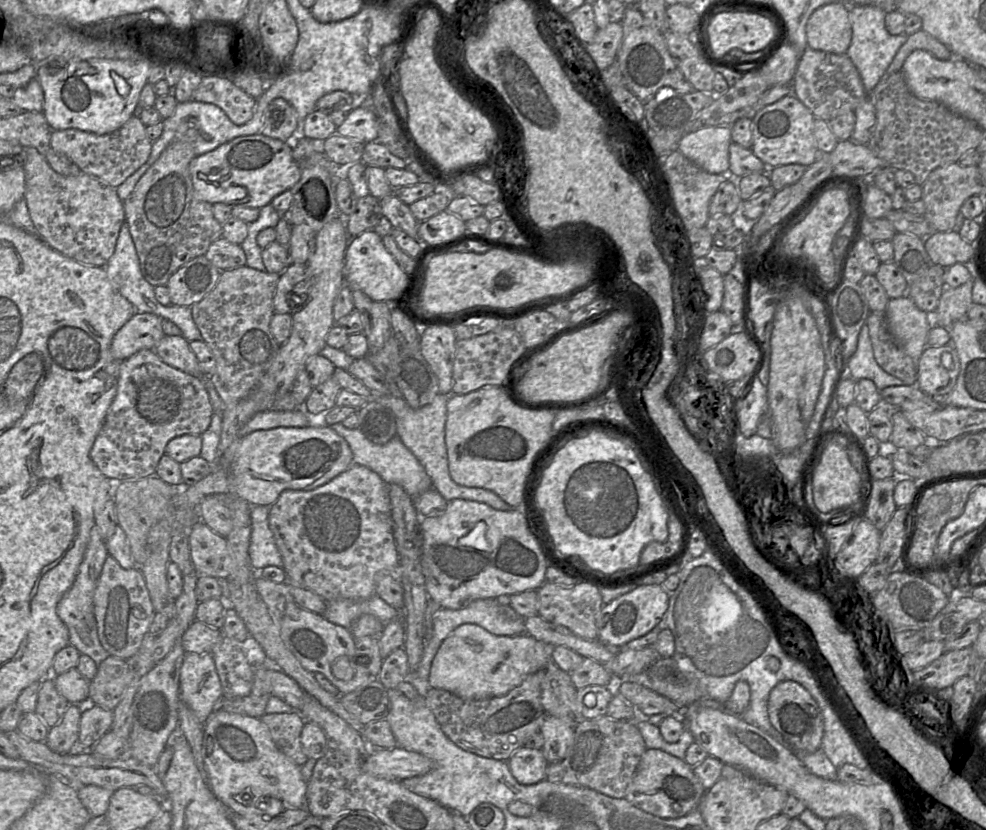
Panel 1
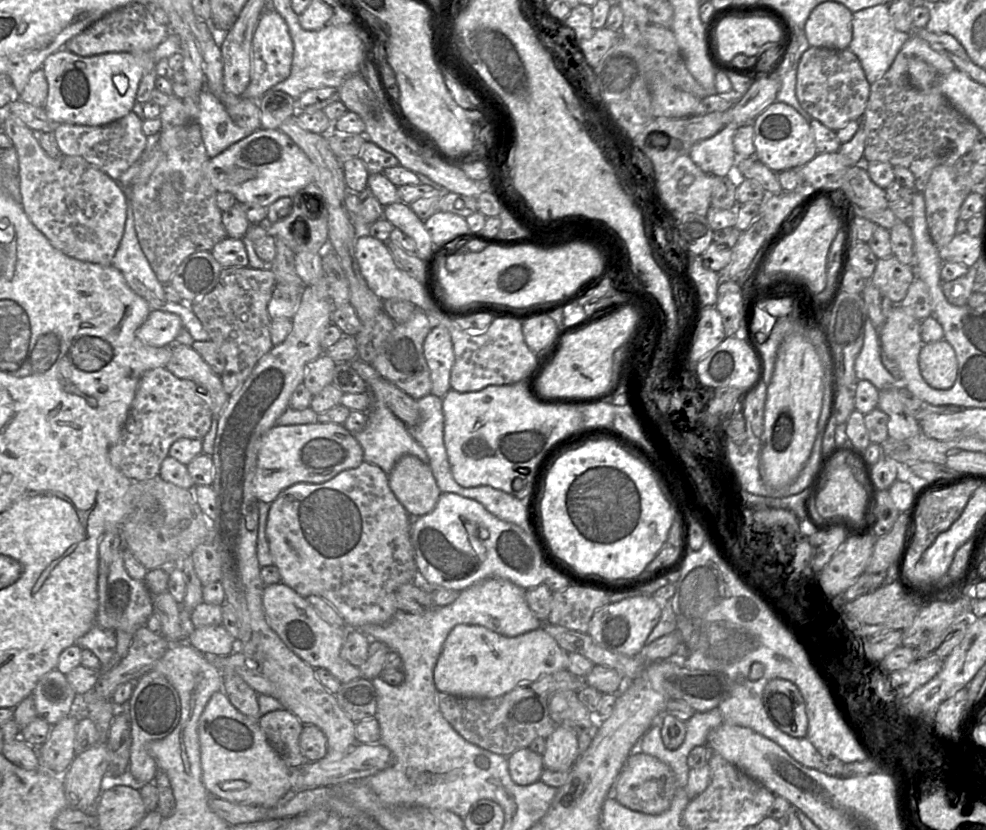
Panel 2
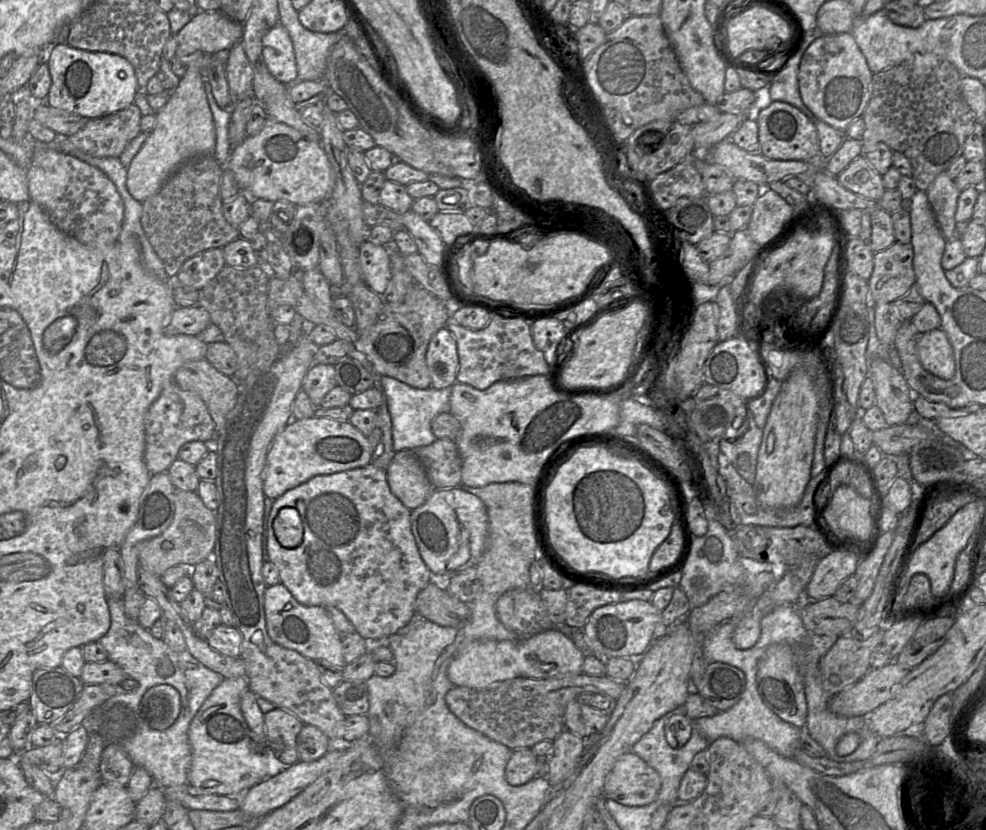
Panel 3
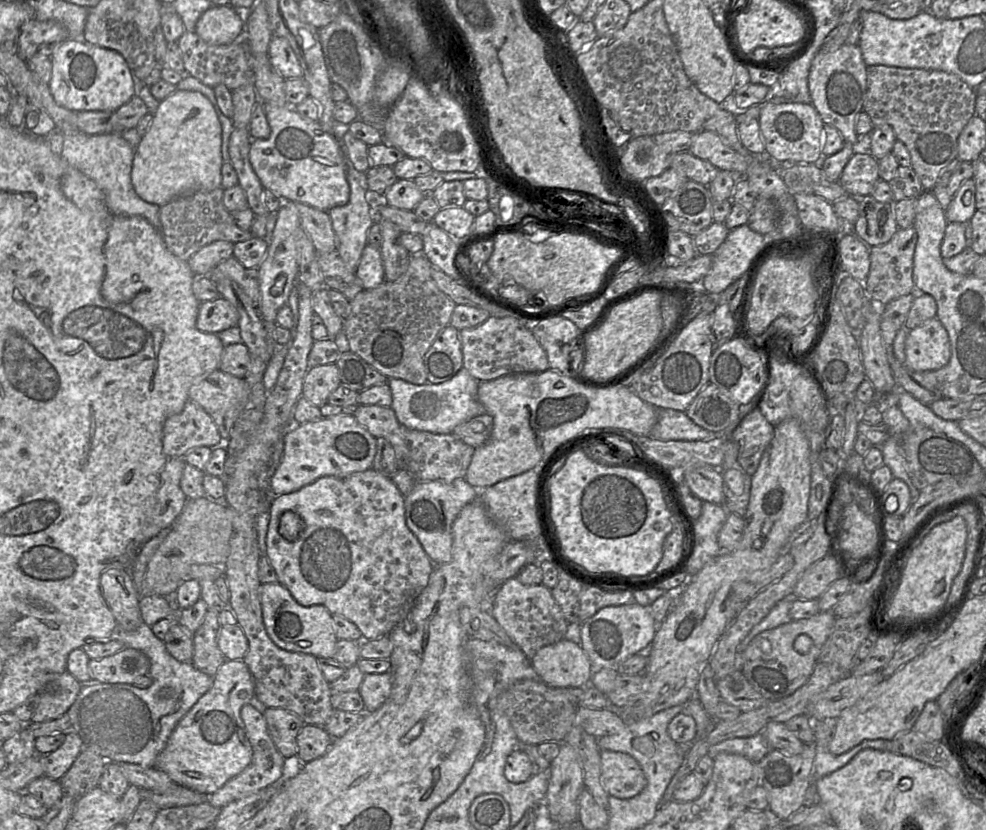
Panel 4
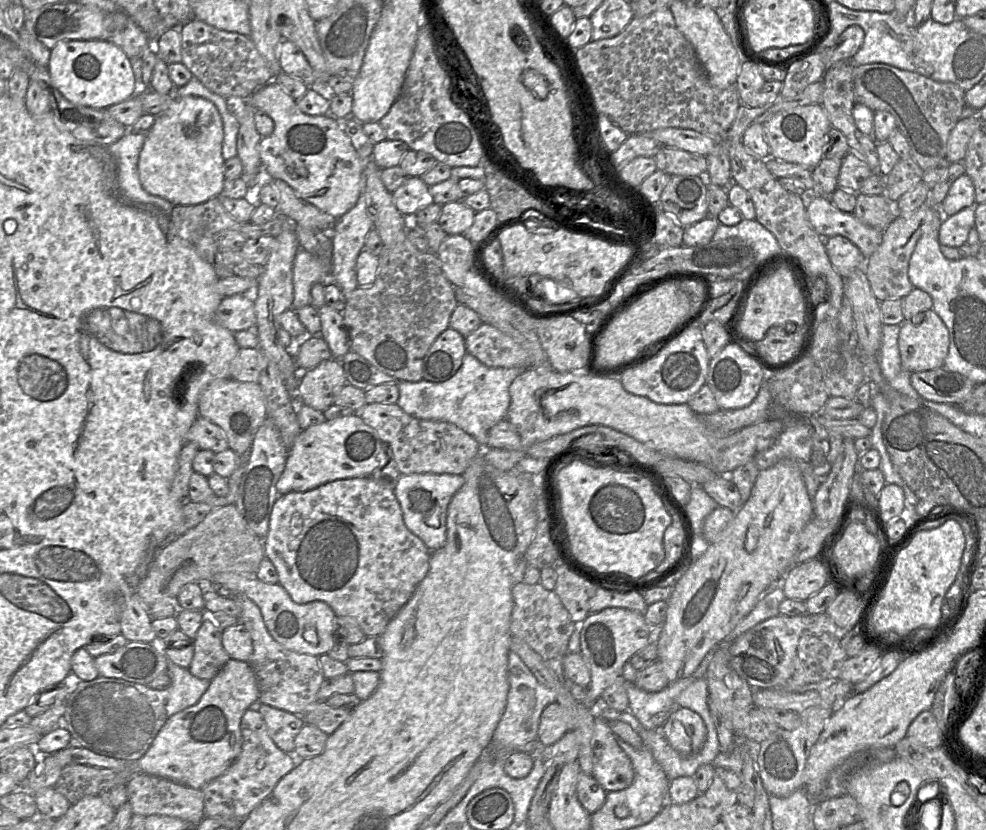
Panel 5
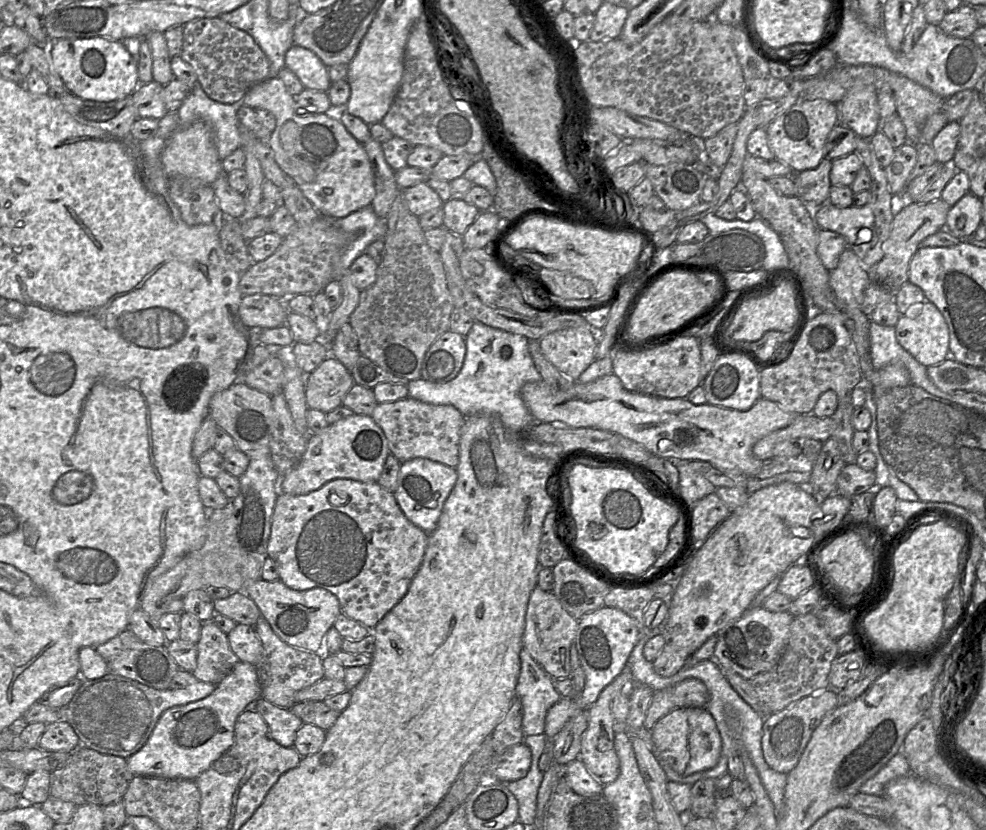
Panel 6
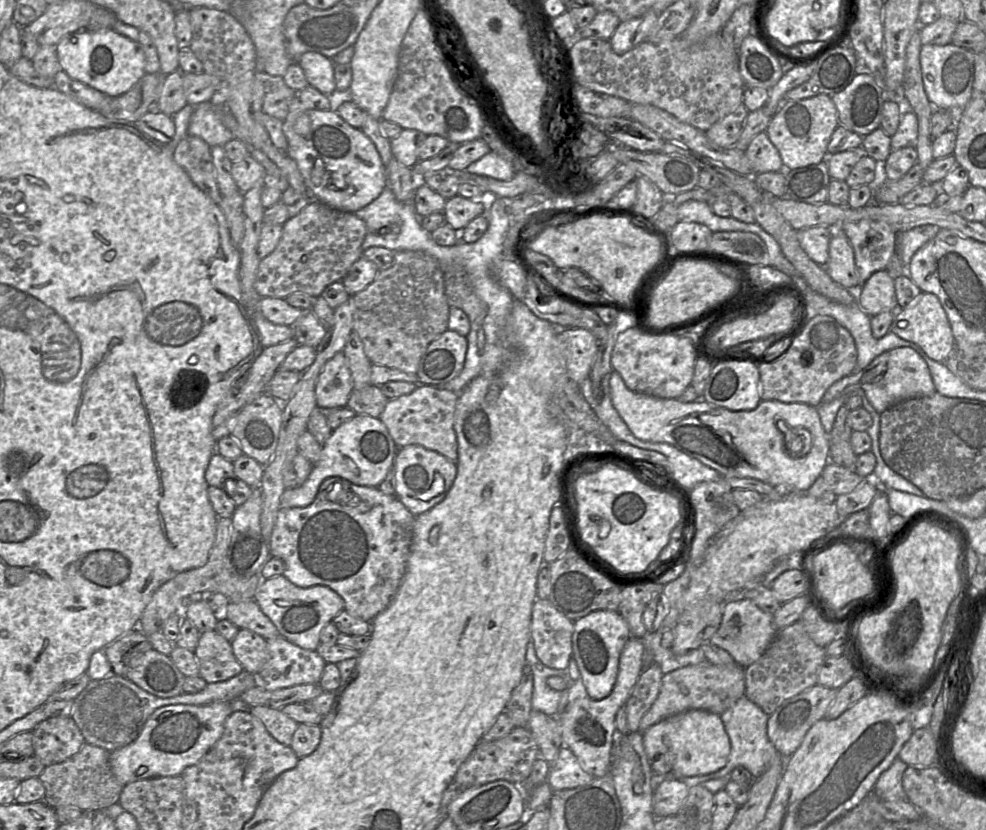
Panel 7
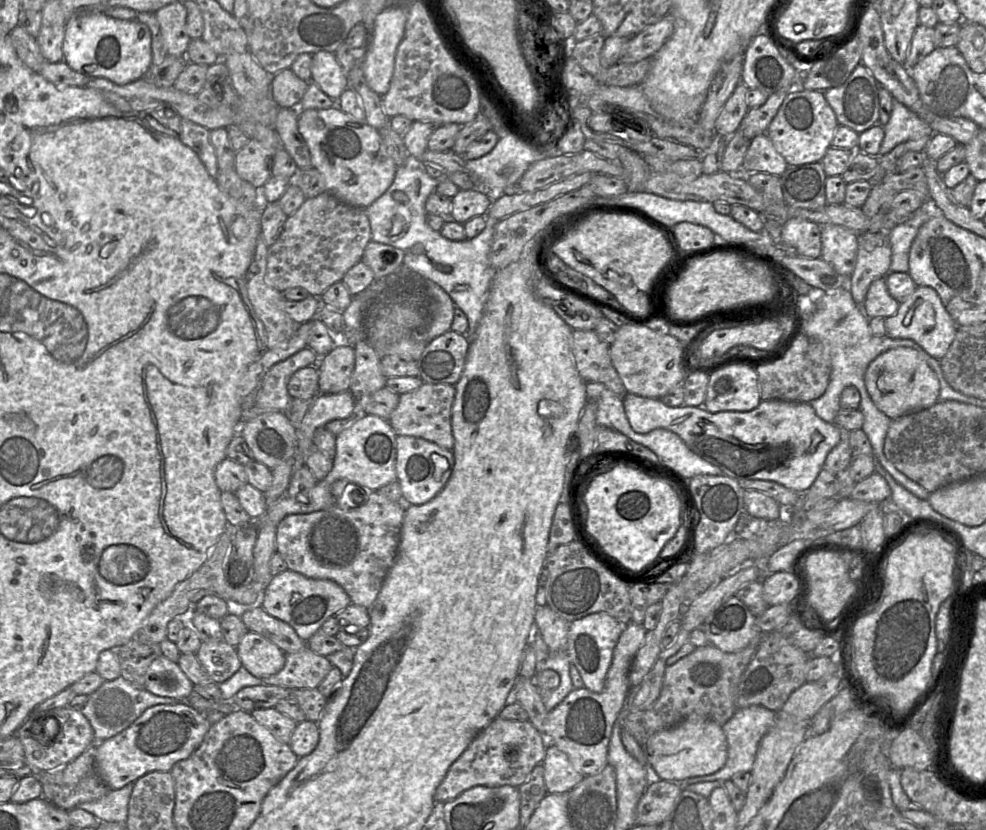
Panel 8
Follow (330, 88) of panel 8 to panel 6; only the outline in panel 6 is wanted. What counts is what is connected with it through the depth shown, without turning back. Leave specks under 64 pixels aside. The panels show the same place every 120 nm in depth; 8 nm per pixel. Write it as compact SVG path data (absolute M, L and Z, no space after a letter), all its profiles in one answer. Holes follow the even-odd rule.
M294 44L285 55L285 67L290 69L306 89L326 92L332 82L328 67L311 50Z

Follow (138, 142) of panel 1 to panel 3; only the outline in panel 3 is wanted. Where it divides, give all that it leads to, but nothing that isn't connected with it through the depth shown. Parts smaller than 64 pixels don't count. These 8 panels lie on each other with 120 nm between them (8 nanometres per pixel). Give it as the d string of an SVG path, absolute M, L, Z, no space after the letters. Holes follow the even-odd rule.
M132 103L126 109L89 120L82 129L67 138L76 148L94 157L119 158L129 142L141 132L141 117L140 109Z

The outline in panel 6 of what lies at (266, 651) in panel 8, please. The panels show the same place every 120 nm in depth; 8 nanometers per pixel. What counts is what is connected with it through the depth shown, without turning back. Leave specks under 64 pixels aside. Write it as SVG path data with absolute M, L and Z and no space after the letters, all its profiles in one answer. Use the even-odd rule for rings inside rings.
M236 624L232 631L227 634L227 638L231 650L241 662L256 665L260 660L263 647L255 626Z

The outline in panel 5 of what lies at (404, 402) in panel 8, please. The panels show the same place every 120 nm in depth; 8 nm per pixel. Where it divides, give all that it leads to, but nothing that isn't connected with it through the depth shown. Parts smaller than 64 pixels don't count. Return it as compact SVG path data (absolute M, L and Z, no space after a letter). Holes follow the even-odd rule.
M371 403L366 404L359 414L365 424L373 428L380 440L391 447L397 468L401 475L432 473L462 475L473 459L480 455L484 448L469 434L456 425L444 421L422 420L405 413L398 405Z

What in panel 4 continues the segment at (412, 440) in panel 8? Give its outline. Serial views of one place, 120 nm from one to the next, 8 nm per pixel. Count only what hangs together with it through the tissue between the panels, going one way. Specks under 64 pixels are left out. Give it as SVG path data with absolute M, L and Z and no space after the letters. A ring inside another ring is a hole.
M464 478L452 482L416 482L413 490L404 497L406 525L416 536L434 565L448 563L452 558L452 524L460 511L479 496L480 490Z

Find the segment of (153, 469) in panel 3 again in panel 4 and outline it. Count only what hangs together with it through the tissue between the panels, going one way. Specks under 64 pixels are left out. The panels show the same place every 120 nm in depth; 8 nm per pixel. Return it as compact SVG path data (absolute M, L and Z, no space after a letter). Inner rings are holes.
M188 400L183 410L168 417L163 426L162 445L163 452L168 457L184 458L184 455L196 447L216 448L224 444L224 441L210 415L198 404Z

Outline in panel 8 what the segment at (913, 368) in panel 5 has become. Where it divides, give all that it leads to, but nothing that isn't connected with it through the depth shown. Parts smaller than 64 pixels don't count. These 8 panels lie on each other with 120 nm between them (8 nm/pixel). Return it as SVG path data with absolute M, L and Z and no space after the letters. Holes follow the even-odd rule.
M917 286L914 292L899 304L896 314L885 318L885 328L886 336L913 340L930 356L940 361L954 340L958 326L933 288Z

